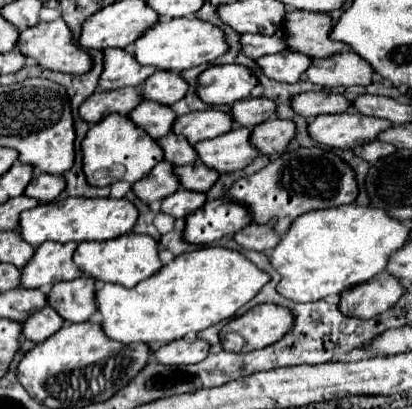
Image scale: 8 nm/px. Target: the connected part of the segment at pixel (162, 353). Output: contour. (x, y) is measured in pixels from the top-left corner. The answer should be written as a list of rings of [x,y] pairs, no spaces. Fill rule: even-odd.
[[[178,339],[174,343],[166,343],[164,347],[158,347],[152,351],[152,359],[156,359],[162,365],[180,365],[180,363],[198,363],[208,355],[210,345],[200,339]]]

